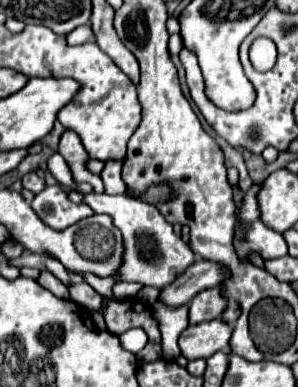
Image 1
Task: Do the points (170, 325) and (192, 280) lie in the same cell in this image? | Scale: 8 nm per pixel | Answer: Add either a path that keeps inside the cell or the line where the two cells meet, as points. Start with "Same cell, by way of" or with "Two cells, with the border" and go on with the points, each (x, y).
Two cells, with the border (156, 302), (162, 303), (167, 307), (182, 307), (183, 305), (188, 305)

